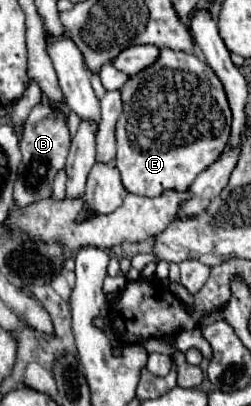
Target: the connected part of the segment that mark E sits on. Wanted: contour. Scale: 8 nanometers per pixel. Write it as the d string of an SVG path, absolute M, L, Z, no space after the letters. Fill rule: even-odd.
M161 49L159 59L143 71L131 75L121 87L123 111L117 121L117 161L115 167L121 173L127 193L155 197L165 189L185 191L195 177L207 169L227 147L231 137L231 109L223 89L223 83L209 67L205 59L193 53Z

